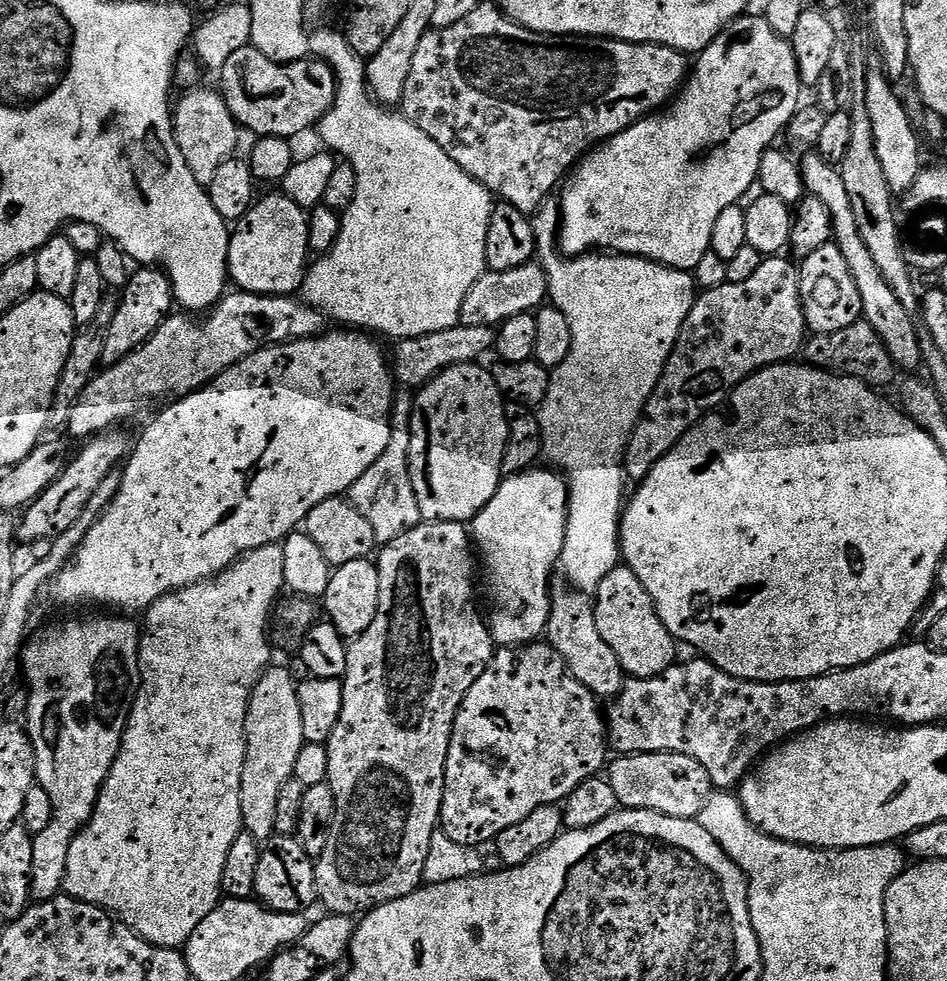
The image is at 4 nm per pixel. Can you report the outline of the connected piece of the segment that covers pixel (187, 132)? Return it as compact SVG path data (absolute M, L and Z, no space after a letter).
M194 90L186 94L180 104L174 108L174 134L178 142L178 150L182 150L182 158L186 158L186 166L190 166L190 174L202 185L214 182L218 168L227 160L233 159L236 143L242 135L236 119L230 114L223 95L219 91L204 92Z

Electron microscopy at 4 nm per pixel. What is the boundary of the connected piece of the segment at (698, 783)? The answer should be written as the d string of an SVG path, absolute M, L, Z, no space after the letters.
M634 752L631 754L620 754L615 758L617 760L613 764L611 761L607 765L606 779L610 790L614 790L614 798L621 809L633 808L634 810L646 810L647 812L666 814L670 818L695 820L699 817L702 806L714 791L712 779L706 774L706 770L702 770L701 764L694 762L694 758L686 758L686 754L674 754L673 752Z

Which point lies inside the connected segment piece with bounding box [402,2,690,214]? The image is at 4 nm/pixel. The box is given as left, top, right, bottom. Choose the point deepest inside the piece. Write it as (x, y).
(517, 110)

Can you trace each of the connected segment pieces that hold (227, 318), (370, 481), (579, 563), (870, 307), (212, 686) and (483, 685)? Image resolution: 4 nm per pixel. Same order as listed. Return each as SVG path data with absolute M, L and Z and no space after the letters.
M239 290L229 291L224 299L211 309L210 315L204 318L209 318L209 320L204 320L201 324L196 321L199 319L191 315L176 315L169 315L143 347L136 348L131 355L116 363L118 365L114 368L106 369L105 367L103 371L93 376L92 381L84 388L84 395L67 409L70 435L92 438L97 434L115 429L123 420L134 419L147 406L148 400L168 402L173 398L186 397L191 392L196 392L207 384L211 384L226 370L250 358L250 354L258 350L274 348L278 344L288 344L291 340L310 340L313 336L321 335L326 328L326 317L299 299L292 296L259 296L253 292Z
M400 390L395 393L392 405L392 441L390 446L370 466L368 473L361 478L359 484L350 489L351 503L374 526L374 534L377 541L387 542L395 536L400 536L406 530L418 526L422 522L418 510L418 498L414 494L414 486L410 482L410 470L406 454L410 450L410 438L412 437L412 406L414 396L411 391Z
M548 202L535 213L534 227L536 229L536 256L544 273L548 276L548 295L551 307L557 308L562 314L566 314L566 322L570 322L570 334L572 345L566 362L562 362L551 373L548 381L548 393L540 403L538 419L540 421L540 443L542 445L542 456L553 469L559 470L568 482L568 525L566 526L566 538L562 546L559 567L564 568L564 576L569 580L575 591L585 594L595 594L602 578L610 574L622 560L622 541L620 539L620 518L622 505L625 503L624 484L624 450L628 446L628 437L632 435L632 429L640 420L644 412L646 402L652 396L652 391L664 372L664 364L670 358L670 354L676 345L678 334L690 314L690 310L696 304L698 287L692 281L692 272L679 272L677 268L668 268L664 264L656 264L652 260L643 260L641 256L621 256L619 254L585 254L575 258L563 255L558 247L558 229L560 227L560 205L556 202Z
M808 154L805 160L799 161L801 178L804 182L807 195L818 198L830 212L832 223L832 240L842 250L842 258L846 258L846 266L850 266L850 276L854 278L854 286L858 286L858 295L862 298L863 320L882 338L890 358L896 363L897 369L921 367L920 358L920 328L914 321L913 313L898 302L894 290L882 278L882 270L874 263L870 249L858 232L858 221L854 218L854 209L850 206L850 194L846 194L846 182L842 182L840 169L837 165L827 164L818 154Z
M283 543L267 544L258 550L247 552L217 576L179 588L177 592L156 600L152 603L152 607L147 609L148 628L146 624L140 641L140 692L132 704L132 713L128 715L128 728L120 744L120 753L117 754L114 766L102 786L94 814L70 846L70 854L66 858L63 891L75 900L111 912L116 919L124 921L144 940L160 948L183 949L194 934L194 930L198 930L198 922L202 922L202 918L206 918L206 914L210 914L210 910L214 910L222 899L222 870L226 870L226 854L230 854L230 846L234 846L234 838L238 838L244 827L242 770L248 753L244 737L248 703L252 697L252 689L273 663L272 648L268 645L268 615L271 612L273 615L281 599L280 591L285 591L285 588Z
M547 642L504 646L470 686L456 715L444 771L439 831L450 841L476 848L495 841L506 826L518 826L538 806L560 804L579 784L605 767L606 724L596 709L597 697L568 672L564 660Z

